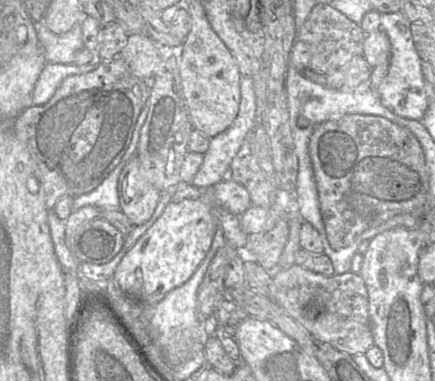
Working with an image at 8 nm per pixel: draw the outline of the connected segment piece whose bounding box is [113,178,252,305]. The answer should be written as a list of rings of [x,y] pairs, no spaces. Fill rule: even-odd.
[[[231,178],[223,179],[211,187],[200,189],[203,189],[202,194],[197,199],[169,202],[156,222],[138,239],[115,269],[113,279],[120,289],[143,305],[155,305],[168,292],[188,281],[196,271],[211,248],[218,227],[214,206],[221,206],[239,216],[252,205],[247,189]]]

